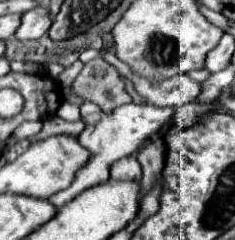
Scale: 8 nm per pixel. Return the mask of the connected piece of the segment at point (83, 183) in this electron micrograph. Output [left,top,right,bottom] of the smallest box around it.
[49,104,175,210]

